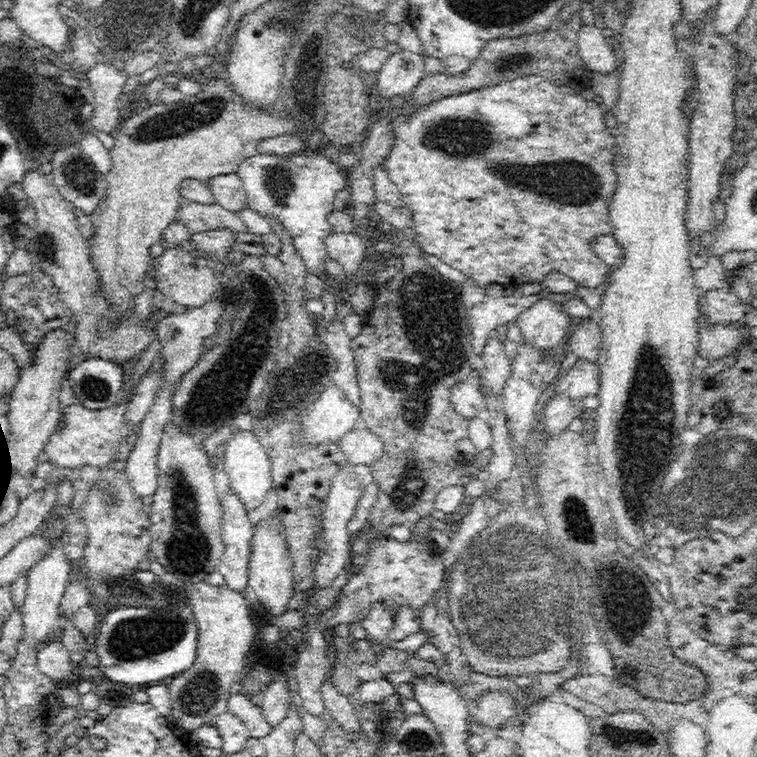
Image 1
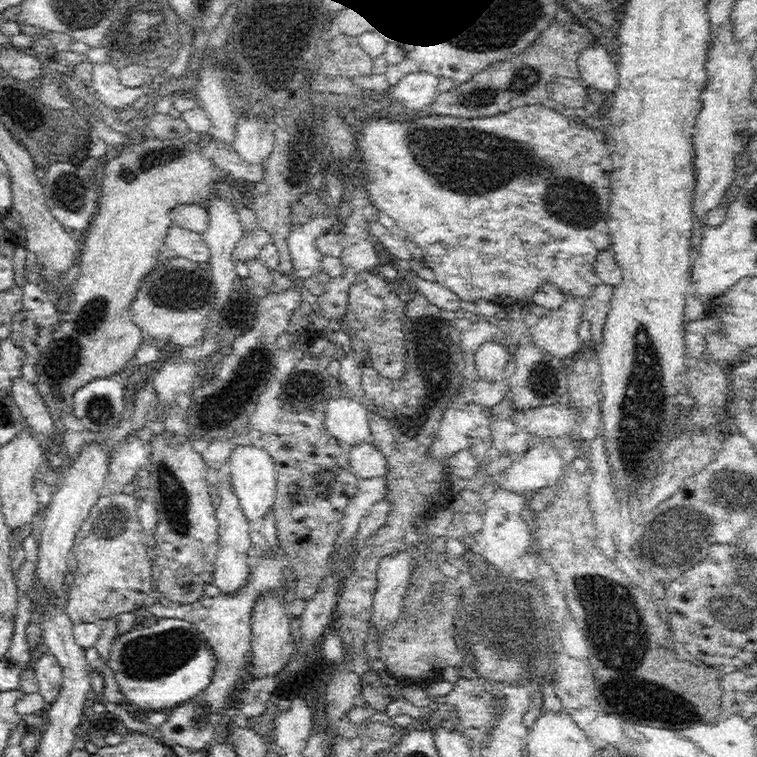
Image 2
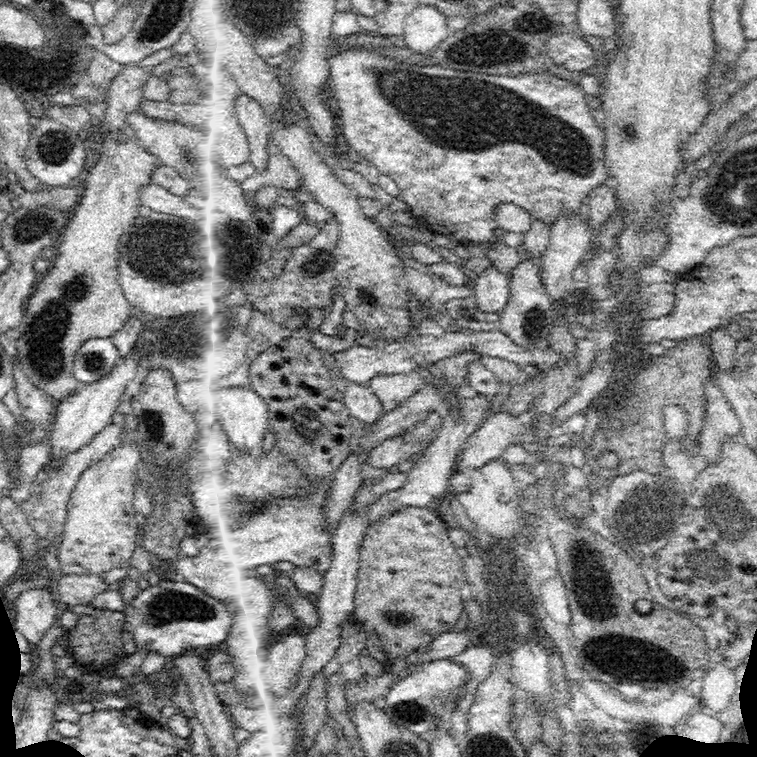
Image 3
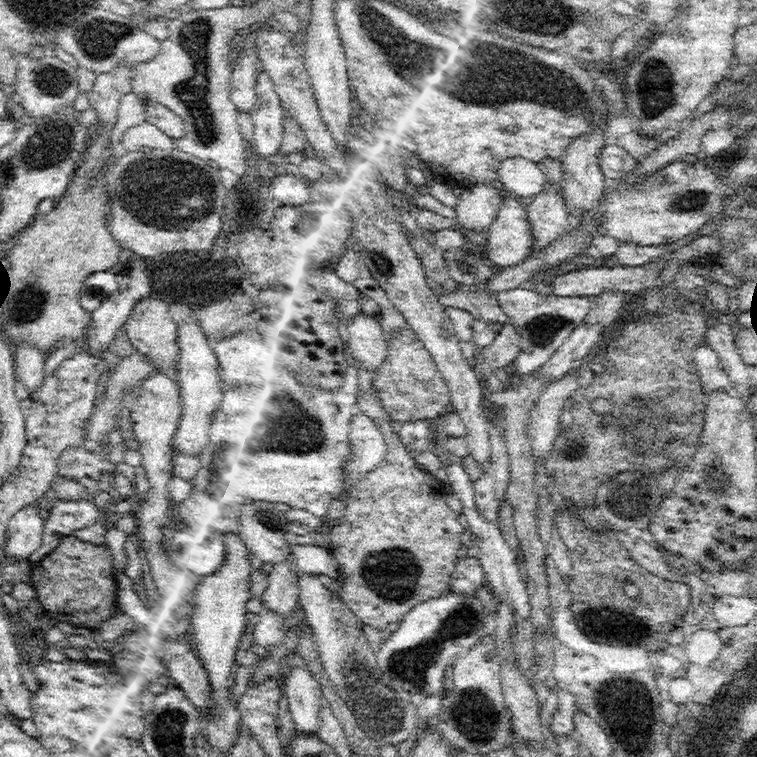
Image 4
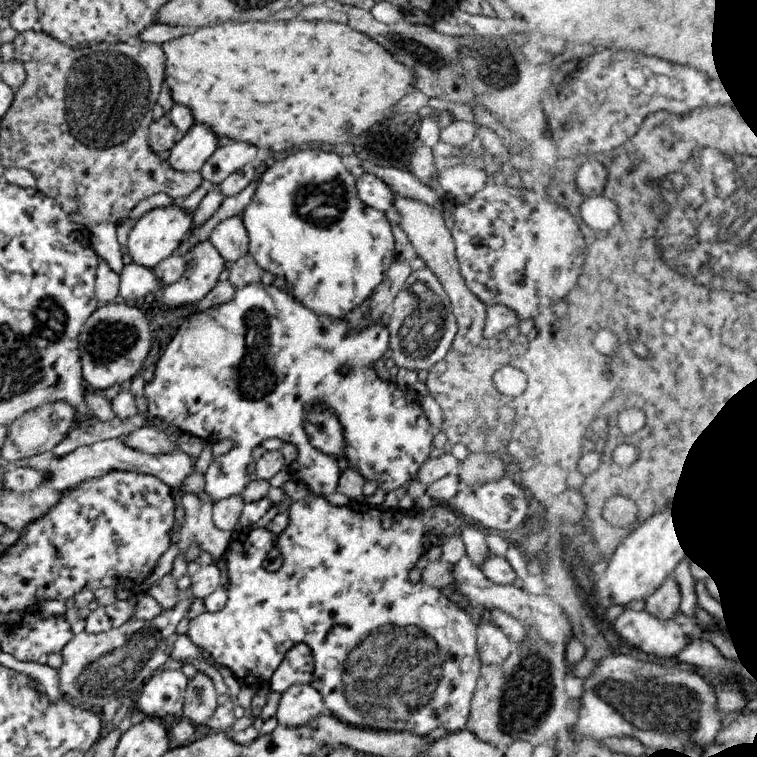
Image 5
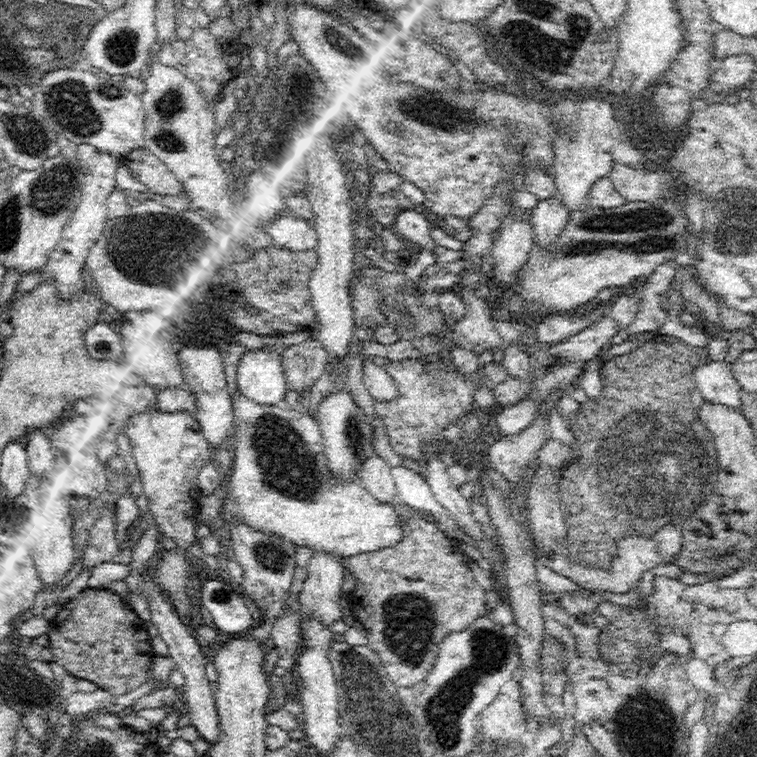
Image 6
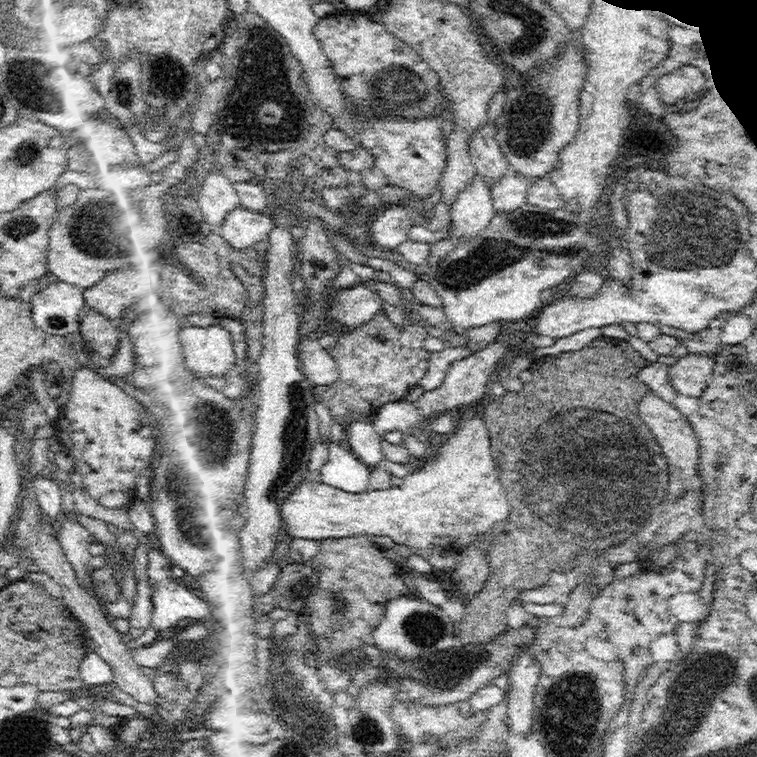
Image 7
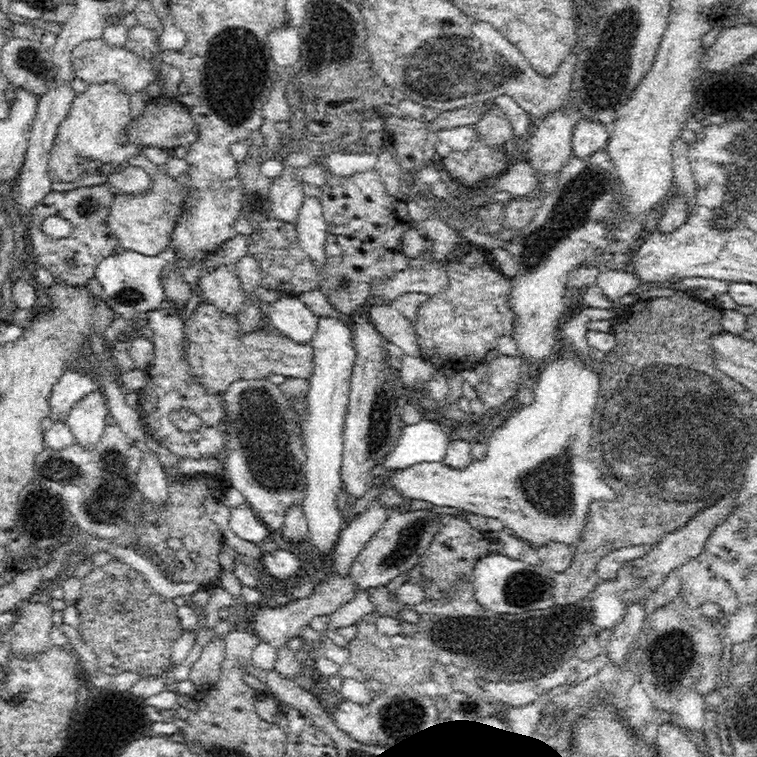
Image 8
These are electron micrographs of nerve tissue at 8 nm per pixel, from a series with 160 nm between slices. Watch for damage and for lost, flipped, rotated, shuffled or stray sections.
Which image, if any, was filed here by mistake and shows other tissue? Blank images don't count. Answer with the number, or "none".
5

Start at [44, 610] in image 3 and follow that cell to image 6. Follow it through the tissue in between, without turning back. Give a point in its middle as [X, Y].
[52, 541]

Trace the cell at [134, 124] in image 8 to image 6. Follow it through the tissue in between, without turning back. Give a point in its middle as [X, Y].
[150, 170]

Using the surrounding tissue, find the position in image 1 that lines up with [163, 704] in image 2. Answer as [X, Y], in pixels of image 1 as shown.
[165, 677]

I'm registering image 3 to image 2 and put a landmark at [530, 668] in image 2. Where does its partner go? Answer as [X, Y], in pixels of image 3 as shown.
[513, 623]

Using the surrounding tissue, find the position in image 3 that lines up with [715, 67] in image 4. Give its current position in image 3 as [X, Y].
[698, 95]

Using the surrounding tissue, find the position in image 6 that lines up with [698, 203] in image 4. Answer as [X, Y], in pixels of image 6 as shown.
[693, 234]

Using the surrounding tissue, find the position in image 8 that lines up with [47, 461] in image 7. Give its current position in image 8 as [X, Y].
[130, 435]

